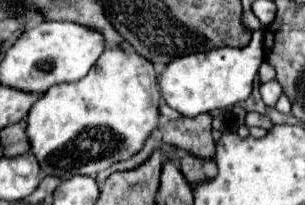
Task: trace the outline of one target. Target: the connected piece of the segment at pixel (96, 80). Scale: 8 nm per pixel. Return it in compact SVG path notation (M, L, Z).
M107 48L85 78L71 84L57 84L49 88L49 92L45 92L37 104L33 104L27 114L29 152L37 158L43 174L51 174L61 180L75 174L93 176L101 172L101 168L109 168L111 164L139 152L147 136L157 126L157 110L159 90L153 64L137 54L127 54L121 48Z

